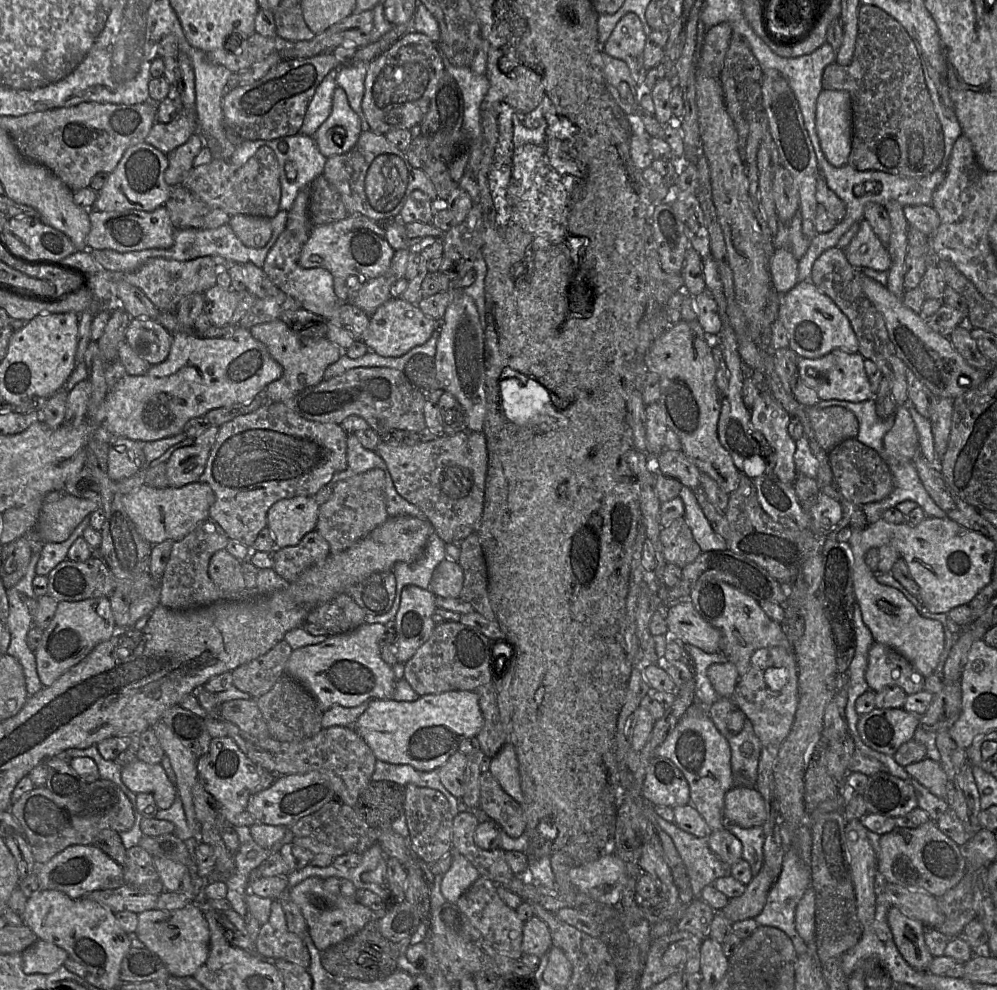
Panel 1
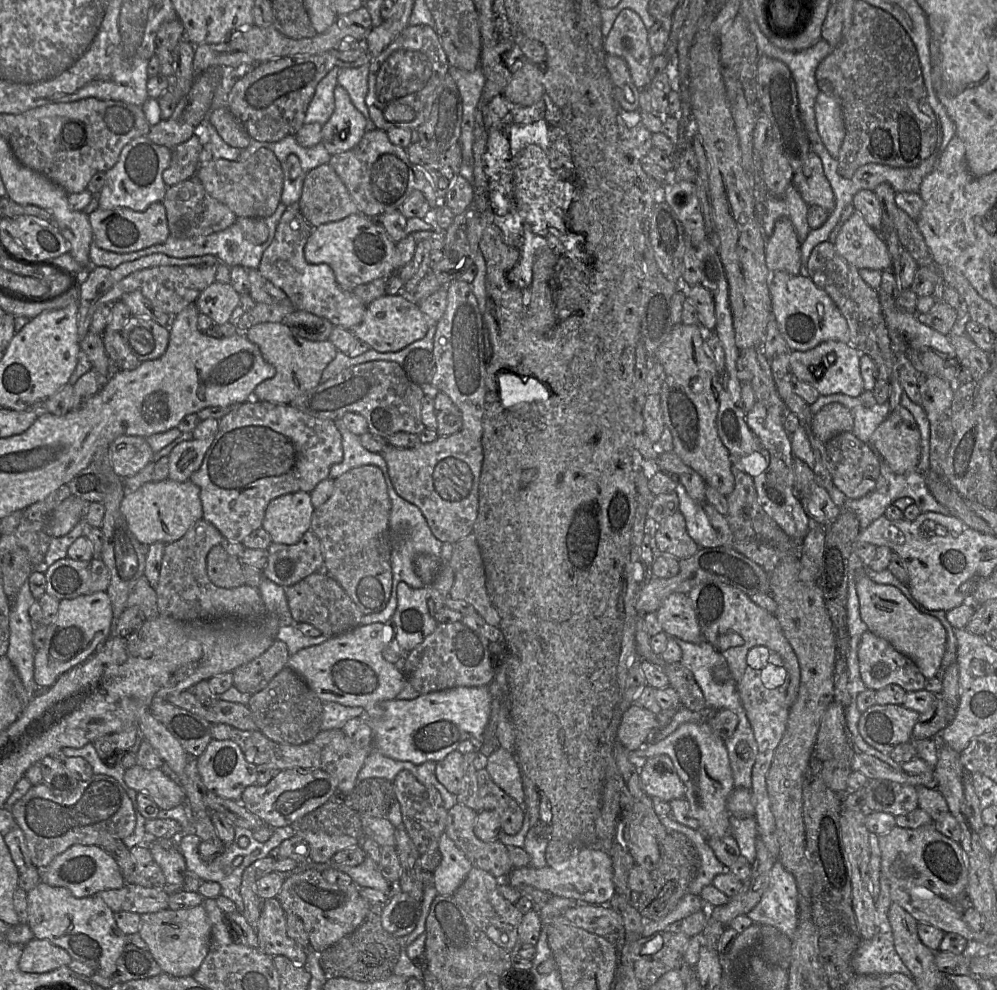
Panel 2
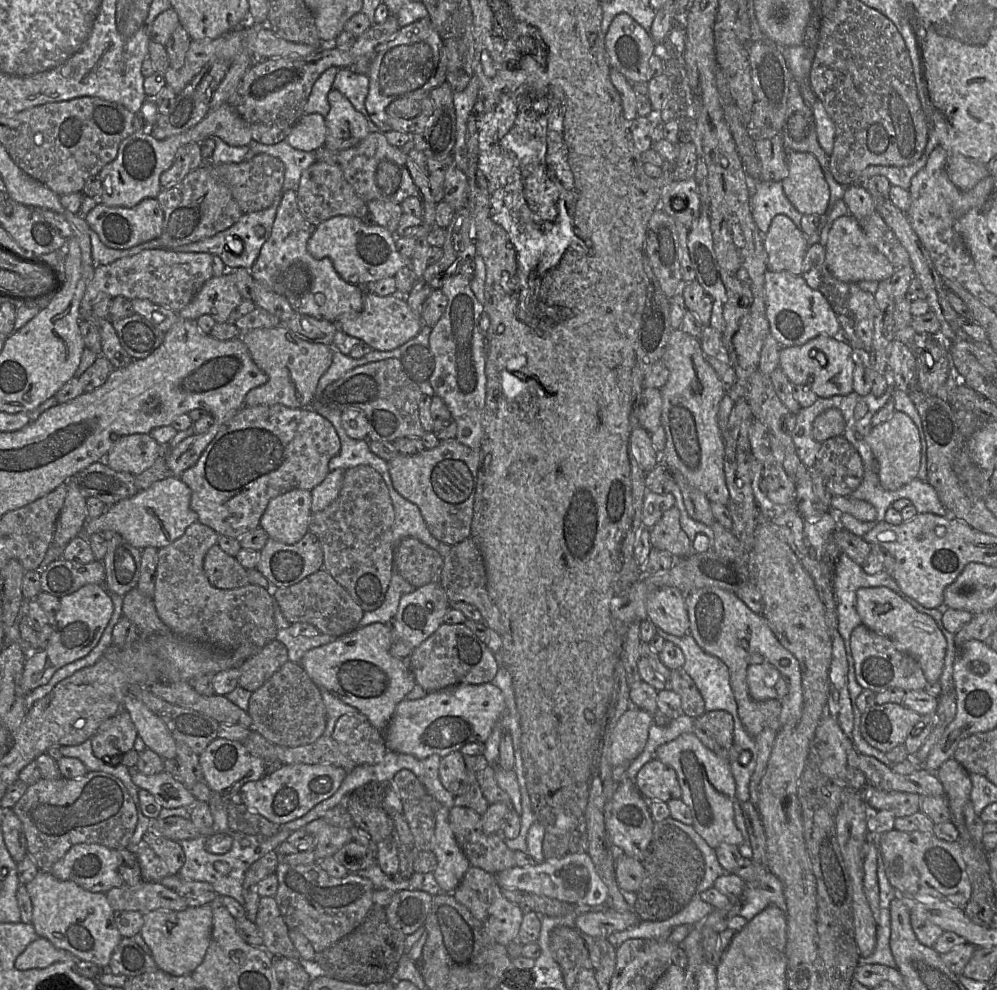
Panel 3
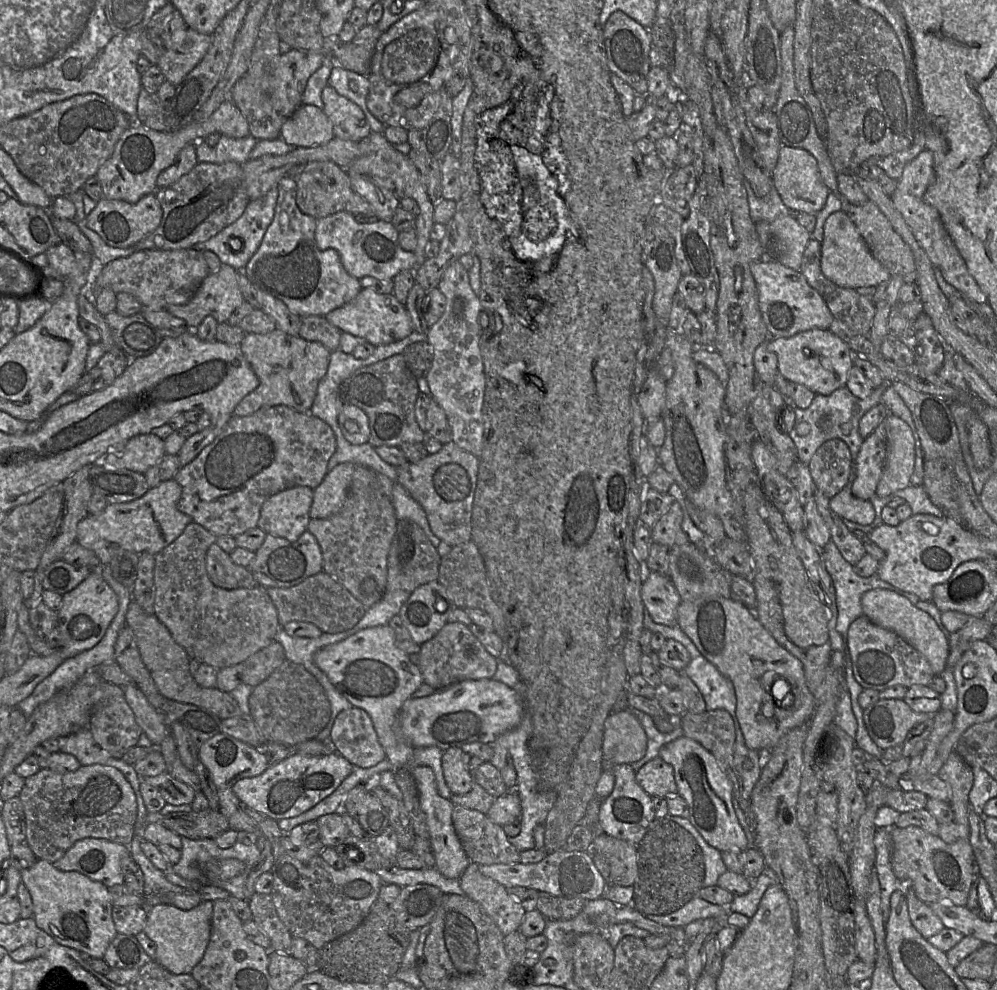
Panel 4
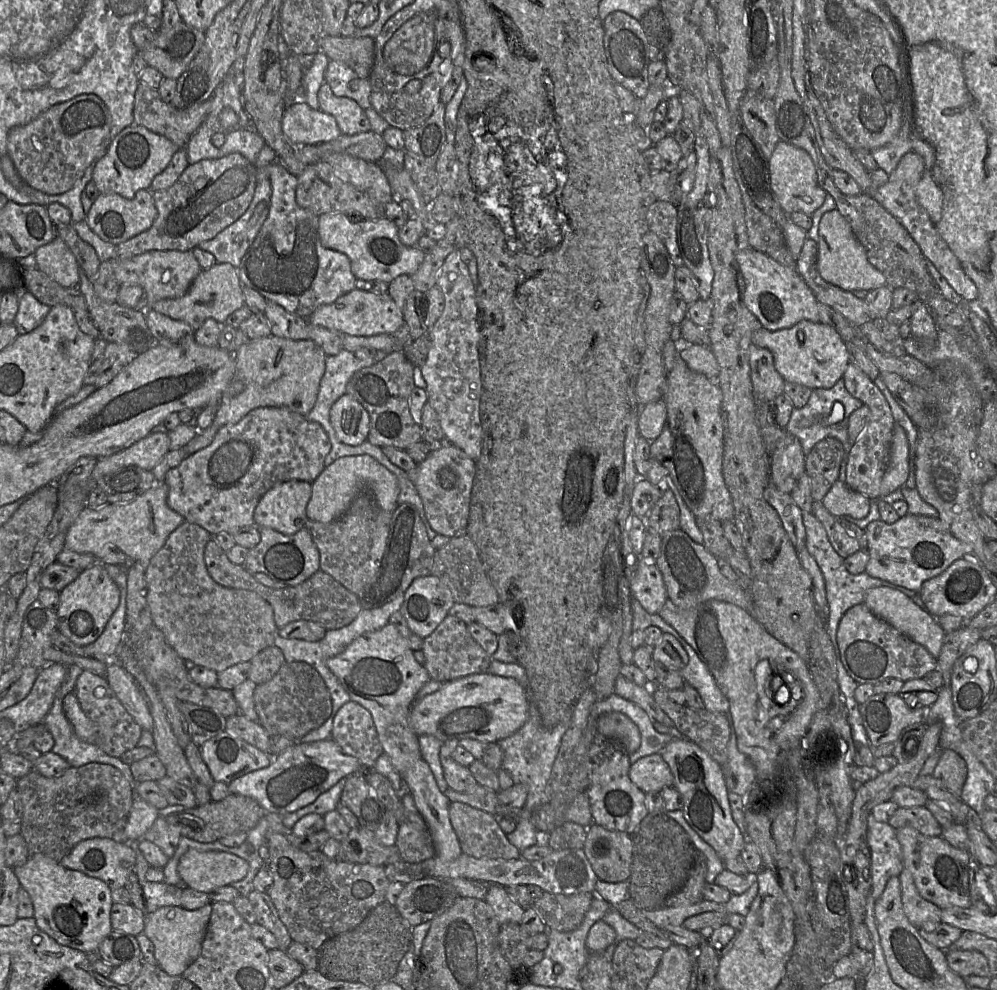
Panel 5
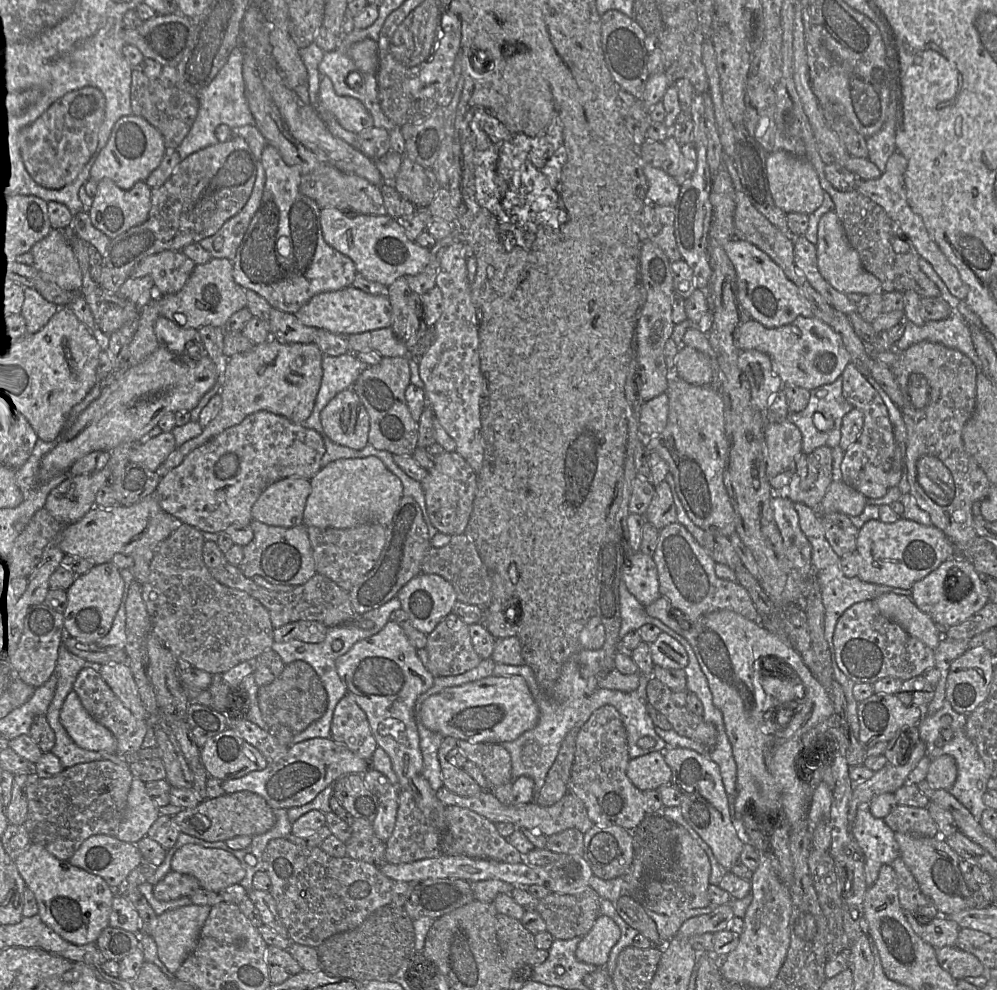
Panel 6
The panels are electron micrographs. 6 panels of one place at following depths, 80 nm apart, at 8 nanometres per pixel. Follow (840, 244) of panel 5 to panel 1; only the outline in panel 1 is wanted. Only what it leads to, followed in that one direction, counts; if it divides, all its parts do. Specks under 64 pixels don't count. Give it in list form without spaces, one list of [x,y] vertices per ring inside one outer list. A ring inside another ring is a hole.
[[[865,219],[859,221],[857,233],[843,251],[848,262],[855,268],[868,267],[877,271],[888,271],[891,266],[887,247]]]

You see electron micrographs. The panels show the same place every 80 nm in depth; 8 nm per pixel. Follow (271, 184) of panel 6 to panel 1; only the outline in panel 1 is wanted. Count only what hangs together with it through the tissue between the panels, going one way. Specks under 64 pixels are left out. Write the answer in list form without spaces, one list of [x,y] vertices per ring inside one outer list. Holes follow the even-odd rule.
[[[285,229],[268,252],[262,267],[263,271],[273,284],[299,301],[304,309],[339,323],[353,336],[355,341],[362,340],[362,336],[369,326],[370,317],[359,308],[337,297],[333,277],[328,270],[324,268],[306,269],[300,266],[299,259],[304,245],[305,243],[299,242],[291,232]]]

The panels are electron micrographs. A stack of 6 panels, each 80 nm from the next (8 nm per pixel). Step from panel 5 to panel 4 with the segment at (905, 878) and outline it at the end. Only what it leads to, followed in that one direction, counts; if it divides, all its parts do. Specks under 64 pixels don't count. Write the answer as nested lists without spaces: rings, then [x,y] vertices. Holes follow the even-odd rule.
[[[910,886],[904,888],[907,908],[912,925],[928,940],[944,928],[940,918],[934,913],[930,904],[920,900]]]

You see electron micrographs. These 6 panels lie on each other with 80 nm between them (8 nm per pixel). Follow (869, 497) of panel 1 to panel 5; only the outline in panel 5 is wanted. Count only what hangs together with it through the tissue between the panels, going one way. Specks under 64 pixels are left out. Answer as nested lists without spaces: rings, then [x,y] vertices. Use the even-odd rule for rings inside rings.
[[[826,438],[818,442],[805,456],[806,473],[809,476],[814,502],[821,501],[832,485],[839,480],[843,454],[844,447],[839,440]]]

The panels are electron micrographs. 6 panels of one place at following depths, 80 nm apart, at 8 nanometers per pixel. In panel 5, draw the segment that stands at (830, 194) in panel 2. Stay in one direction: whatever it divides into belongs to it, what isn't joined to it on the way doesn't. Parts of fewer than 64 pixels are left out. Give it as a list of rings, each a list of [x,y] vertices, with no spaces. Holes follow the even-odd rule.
[[[779,141],[768,160],[768,166],[771,188],[787,215],[793,212],[812,215],[823,205],[827,192],[820,186],[813,160],[805,150]]]

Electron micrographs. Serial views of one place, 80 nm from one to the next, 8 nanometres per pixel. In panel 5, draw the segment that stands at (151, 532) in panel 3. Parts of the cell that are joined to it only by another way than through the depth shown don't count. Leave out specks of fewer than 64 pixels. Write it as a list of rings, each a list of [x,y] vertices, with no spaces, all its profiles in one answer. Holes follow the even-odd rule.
[[[157,482],[151,489],[128,503],[108,503],[100,508],[85,506],[70,526],[65,548],[78,553],[90,553],[100,560],[112,550],[121,550],[147,568],[151,558],[161,549],[168,536],[185,518],[167,503],[168,486]]]

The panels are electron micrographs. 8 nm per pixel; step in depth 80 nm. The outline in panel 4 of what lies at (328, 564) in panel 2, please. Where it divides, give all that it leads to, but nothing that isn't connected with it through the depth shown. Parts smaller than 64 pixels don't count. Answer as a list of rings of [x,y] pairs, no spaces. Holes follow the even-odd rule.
[[[357,466],[341,509],[334,515],[309,520],[307,530],[314,535],[322,553],[322,568],[343,585],[366,608],[381,600],[387,583],[387,560],[397,518],[391,498],[386,496],[377,473]]]

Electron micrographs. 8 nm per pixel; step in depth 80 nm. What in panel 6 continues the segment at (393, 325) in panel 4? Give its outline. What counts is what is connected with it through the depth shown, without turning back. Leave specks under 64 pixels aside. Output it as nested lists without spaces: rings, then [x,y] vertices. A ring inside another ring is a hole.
[[[353,286],[314,296],[295,316],[305,326],[324,329],[344,336],[392,326],[392,306],[388,296],[371,295]]]

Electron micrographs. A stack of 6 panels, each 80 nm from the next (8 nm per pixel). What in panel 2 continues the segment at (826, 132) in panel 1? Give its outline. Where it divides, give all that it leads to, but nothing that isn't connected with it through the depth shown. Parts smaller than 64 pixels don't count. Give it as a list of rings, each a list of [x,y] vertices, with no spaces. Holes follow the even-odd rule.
[[[820,92],[815,102],[815,115],[822,142],[831,157],[837,159],[845,137],[845,125],[838,99]]]

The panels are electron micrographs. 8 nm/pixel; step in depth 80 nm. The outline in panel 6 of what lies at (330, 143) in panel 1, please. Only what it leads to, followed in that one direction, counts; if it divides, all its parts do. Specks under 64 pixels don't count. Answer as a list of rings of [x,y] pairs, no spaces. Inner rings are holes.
[[[321,76],[319,102],[347,131],[360,133],[374,126],[373,118],[364,104],[357,98],[336,94],[327,76]]]

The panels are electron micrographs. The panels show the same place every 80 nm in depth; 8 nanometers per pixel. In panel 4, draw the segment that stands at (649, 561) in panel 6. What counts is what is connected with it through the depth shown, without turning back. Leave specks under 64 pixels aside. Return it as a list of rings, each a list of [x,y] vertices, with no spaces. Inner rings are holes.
[[[646,572],[640,594],[644,610],[648,611],[656,623],[677,625],[677,608],[682,600],[664,572]]]

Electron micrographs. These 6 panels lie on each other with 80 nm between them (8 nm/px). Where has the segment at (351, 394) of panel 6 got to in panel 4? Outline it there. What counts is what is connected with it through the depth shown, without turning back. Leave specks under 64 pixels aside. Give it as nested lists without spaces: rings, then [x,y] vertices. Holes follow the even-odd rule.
[[[344,404],[338,415],[338,425],[350,444],[361,445],[368,442],[370,436],[369,420],[359,407]]]

